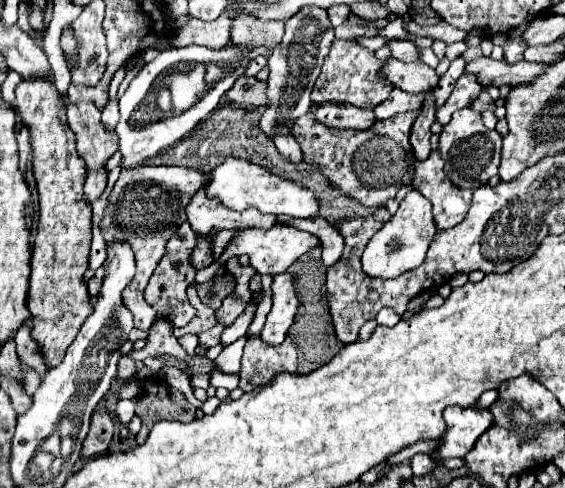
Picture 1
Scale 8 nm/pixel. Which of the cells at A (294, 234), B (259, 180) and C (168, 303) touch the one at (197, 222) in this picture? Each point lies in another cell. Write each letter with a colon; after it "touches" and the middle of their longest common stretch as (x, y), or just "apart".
A: touches (259, 228)
B: touches (235, 209)
C: touches (191, 226)

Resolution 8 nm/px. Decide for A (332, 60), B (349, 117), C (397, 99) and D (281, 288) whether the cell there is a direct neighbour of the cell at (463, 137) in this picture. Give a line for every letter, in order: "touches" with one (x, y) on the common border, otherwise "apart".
A: apart
B: apart
C: apart
D: apart

